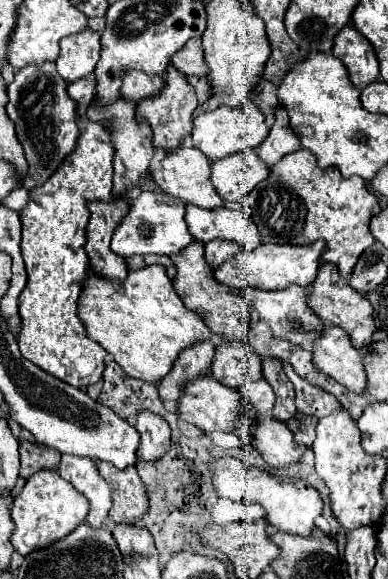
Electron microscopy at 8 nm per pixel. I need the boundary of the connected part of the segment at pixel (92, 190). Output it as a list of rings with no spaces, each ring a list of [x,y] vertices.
[[[87,122],[75,150],[43,186],[31,190],[31,200],[21,210],[21,252],[29,278],[19,296],[23,320],[23,330],[17,338],[19,350],[27,360],[75,388],[95,384],[105,370],[107,352],[101,344],[89,340],[77,308],[83,282],[89,276],[85,252],[89,202],[111,202],[113,154],[111,130],[103,122]]]

